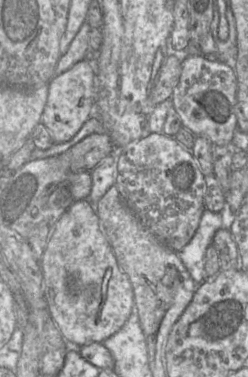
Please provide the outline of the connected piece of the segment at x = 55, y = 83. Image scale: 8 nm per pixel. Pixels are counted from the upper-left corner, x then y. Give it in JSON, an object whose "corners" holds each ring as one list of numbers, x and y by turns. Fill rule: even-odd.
{"corners":[[95,57,85,58,48,83,48,94,41,123,48,129,54,143,69,141,94,114,97,98]]}

